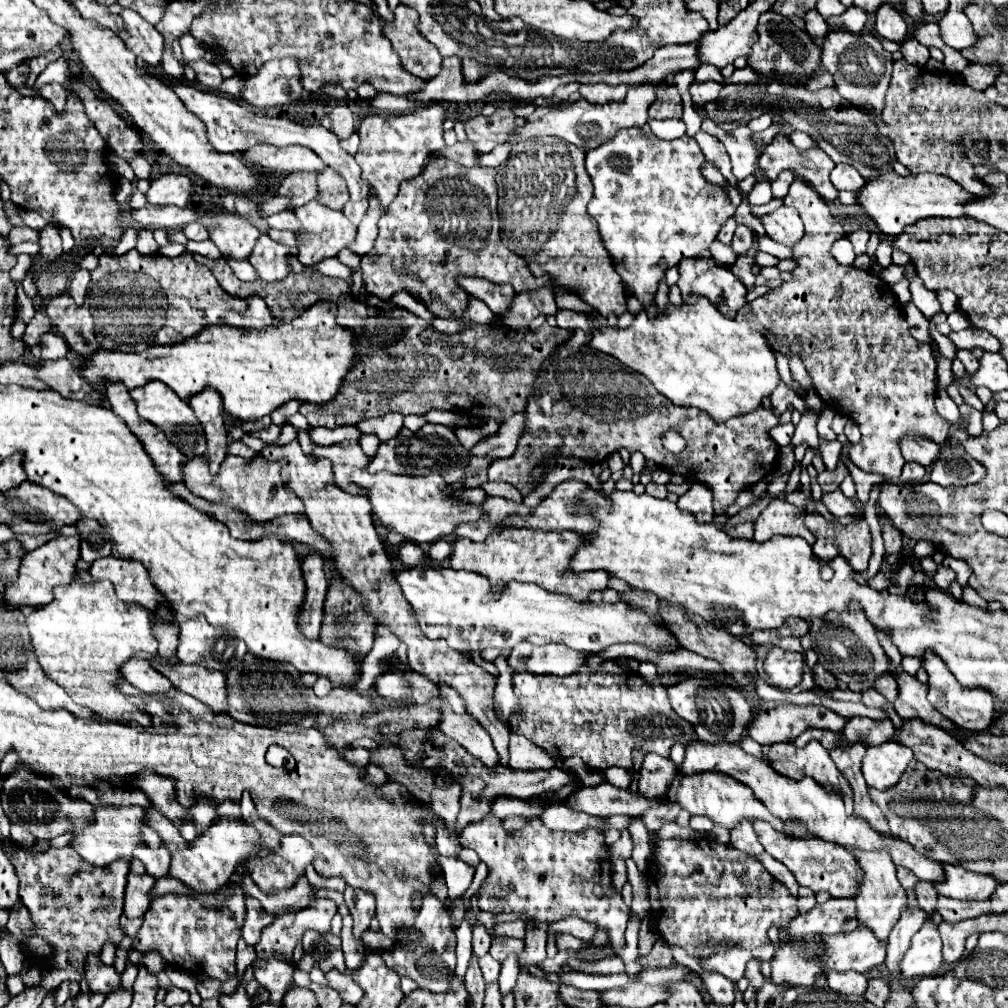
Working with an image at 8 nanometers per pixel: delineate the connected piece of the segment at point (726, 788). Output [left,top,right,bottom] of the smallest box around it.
[668,772,786,832]

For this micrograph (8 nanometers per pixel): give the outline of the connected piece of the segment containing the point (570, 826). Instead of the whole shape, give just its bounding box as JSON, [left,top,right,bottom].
[540,804,604,832]

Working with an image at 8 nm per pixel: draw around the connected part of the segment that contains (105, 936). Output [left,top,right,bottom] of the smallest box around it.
[6,846,128,991]

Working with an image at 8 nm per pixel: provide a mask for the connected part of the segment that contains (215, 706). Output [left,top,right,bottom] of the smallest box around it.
[154,664,226,714]

